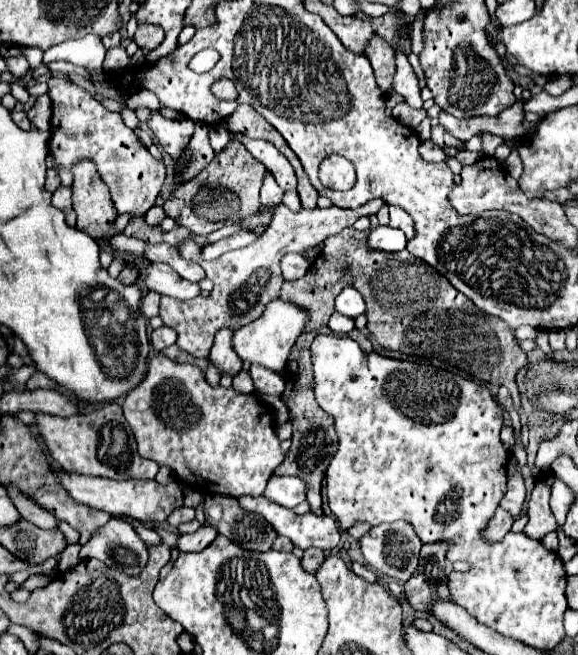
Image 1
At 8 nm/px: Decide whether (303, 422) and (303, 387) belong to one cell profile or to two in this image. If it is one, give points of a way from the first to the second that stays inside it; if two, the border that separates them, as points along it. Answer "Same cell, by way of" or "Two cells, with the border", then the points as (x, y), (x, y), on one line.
Same cell, by way of (300, 421)

